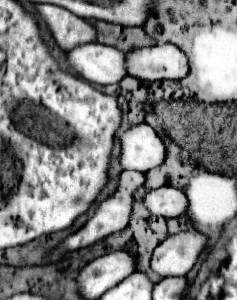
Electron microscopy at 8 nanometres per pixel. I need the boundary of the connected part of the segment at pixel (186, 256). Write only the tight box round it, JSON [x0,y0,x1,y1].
[150,230,206,278]

